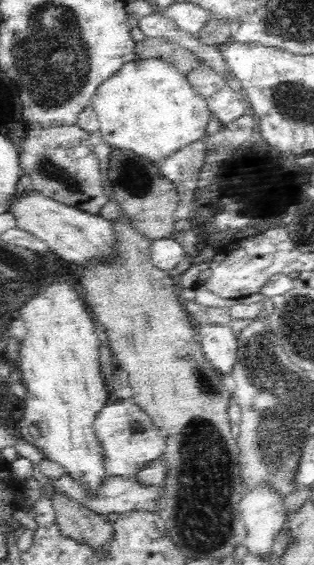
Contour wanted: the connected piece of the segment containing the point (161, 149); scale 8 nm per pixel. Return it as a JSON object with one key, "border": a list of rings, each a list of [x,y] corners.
{"border":[[[141,59],[126,63],[117,75],[98,87],[91,104],[98,115],[101,135],[107,145],[115,150],[131,151],[156,165],[169,155],[209,135],[207,125],[212,116],[207,101],[194,91],[185,74],[179,72],[171,62],[161,59]]]}

